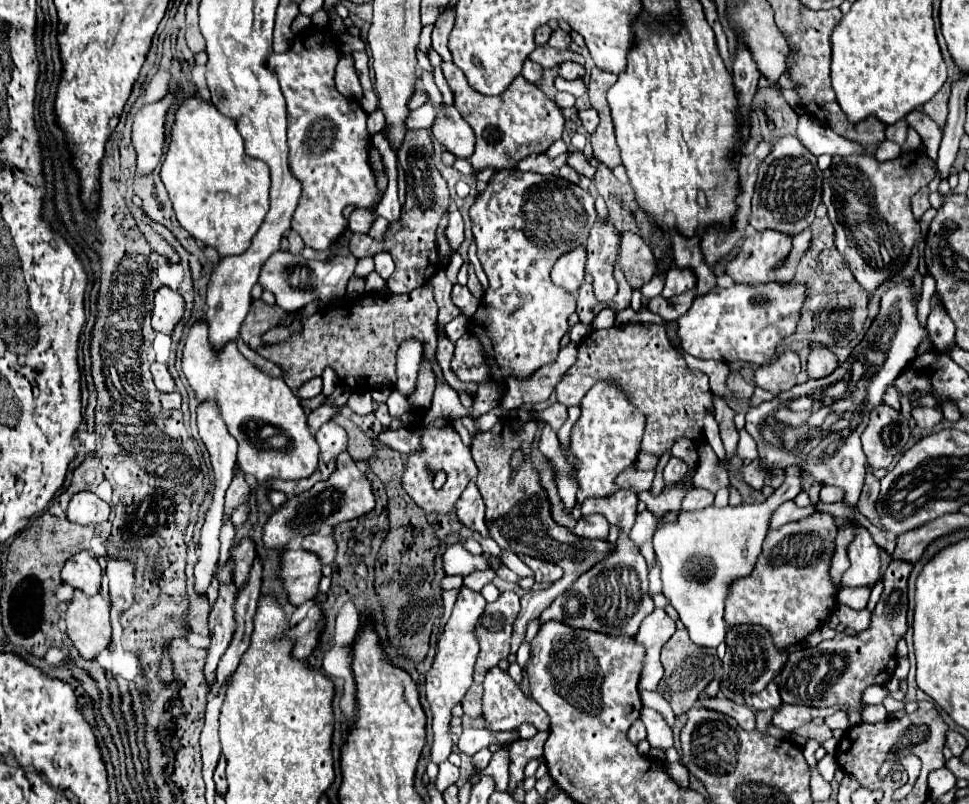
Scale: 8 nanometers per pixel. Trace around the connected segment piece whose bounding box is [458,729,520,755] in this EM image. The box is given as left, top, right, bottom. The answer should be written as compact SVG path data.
M464 729L460 735L458 747L466 755L474 755L480 749L488 747L490 743L506 743L506 741L518 741L520 737L517 731L492 733L488 729Z

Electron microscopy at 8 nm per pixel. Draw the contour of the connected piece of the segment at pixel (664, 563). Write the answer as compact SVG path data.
M788 467L786 469L786 481L762 503L750 505L726 506L724 509L706 507L696 513L680 513L676 523L662 525L654 535L654 551L658 557L658 563L662 567L662 593L668 597L668 601L677 611L682 623L685 625L690 639L697 645L707 648L716 648L725 641L728 626L724 620L724 608L726 591L732 579L750 575L756 557L760 555L764 537L770 529L772 513L786 501L794 499L800 493L800 469Z

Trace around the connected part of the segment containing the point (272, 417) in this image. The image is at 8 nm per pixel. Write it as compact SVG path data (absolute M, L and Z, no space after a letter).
M196 323L188 331L184 355L182 355L182 369L190 383L190 387L196 391L198 401L214 399L218 401L222 419L230 431L230 435L238 441L238 465L244 473L252 475L258 483L266 483L270 479L304 479L314 473L318 467L318 445L310 431L308 417L298 403L298 397L292 393L292 389L284 383L284 379L268 377L258 367L254 367L236 347L236 343L228 343L222 353L214 353L208 343L208 327L206 323Z

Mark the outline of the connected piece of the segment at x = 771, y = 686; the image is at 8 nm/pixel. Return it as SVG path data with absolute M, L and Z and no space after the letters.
M768 683L766 689L762 689L758 695L750 695L750 701L752 701L752 707L762 711L762 709L770 709L770 707L778 707L782 703L780 695L778 695L778 687L776 683Z

